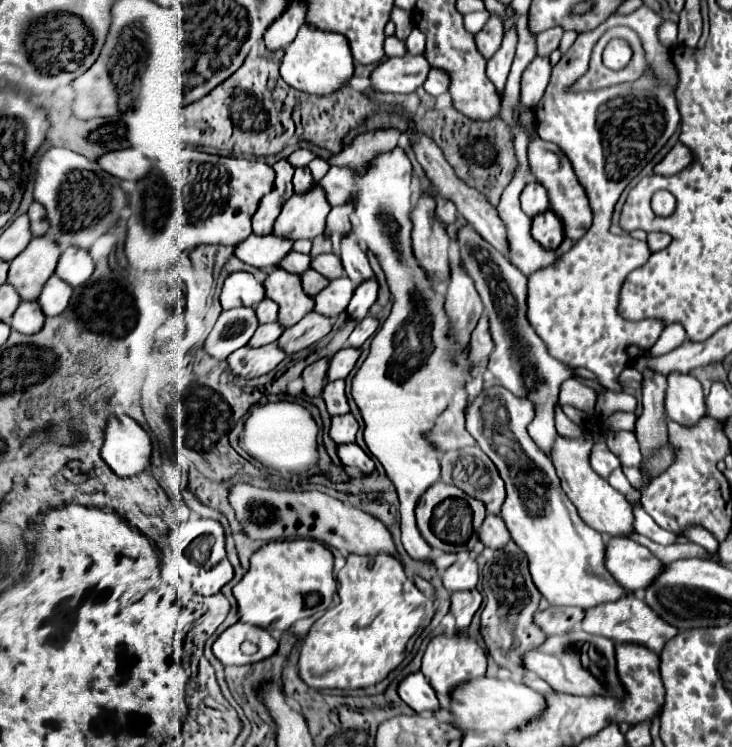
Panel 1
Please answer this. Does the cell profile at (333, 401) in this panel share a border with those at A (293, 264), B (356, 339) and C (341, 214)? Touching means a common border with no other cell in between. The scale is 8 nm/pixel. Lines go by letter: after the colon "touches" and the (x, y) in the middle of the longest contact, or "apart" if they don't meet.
A: apart
B: apart
C: apart

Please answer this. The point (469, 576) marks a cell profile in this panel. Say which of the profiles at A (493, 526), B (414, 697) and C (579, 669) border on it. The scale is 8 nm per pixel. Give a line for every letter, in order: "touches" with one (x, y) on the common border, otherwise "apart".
A: apart
B: apart
C: apart

